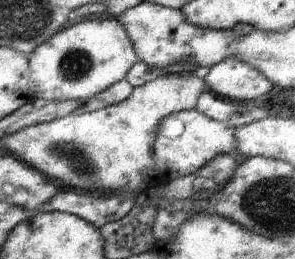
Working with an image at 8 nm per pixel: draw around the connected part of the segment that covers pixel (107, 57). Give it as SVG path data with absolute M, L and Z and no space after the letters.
M115 18L103 20L85 20L70 28L57 32L50 40L37 46L29 55L25 56L30 69L30 88L32 100L45 101L87 101L113 84L124 81L129 70L140 62L127 32Z

